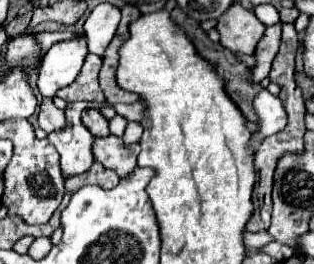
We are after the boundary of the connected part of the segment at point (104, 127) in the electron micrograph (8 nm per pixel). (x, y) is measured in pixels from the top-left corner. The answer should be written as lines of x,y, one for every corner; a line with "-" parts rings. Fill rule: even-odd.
90,109
90,111
84,111
82,113
82,123
86,125
86,129
94,135
94,137
106,137
110,135
108,131
108,121
102,117
100,111
96,109

